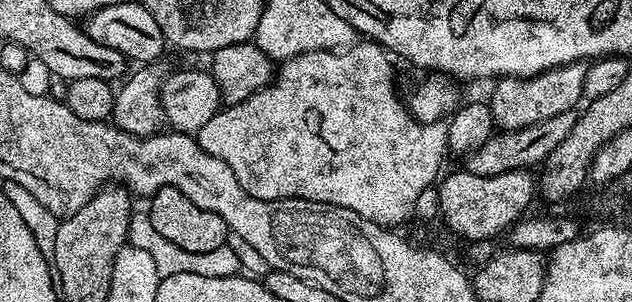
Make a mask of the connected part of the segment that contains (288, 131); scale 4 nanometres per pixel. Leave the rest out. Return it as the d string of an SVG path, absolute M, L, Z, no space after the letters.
M357 41L352 46L338 51L311 51L296 55L293 59L285 59L279 64L271 85L263 87L246 101L225 106L217 115L210 117L210 121L206 121L206 125L202 125L200 131L195 132L194 138L202 145L202 149L206 149L206 153L226 161L226 165L234 169L238 185L242 185L242 189L246 189L246 193L250 193L255 199L305 199L315 203L329 203L335 207L350 209L366 217L366 221L375 223L377 227L399 228L399 223L413 218L418 197L422 196L427 187L433 186L441 174L440 166L444 163L444 155L449 154L448 125L444 121L421 123L413 118L405 100L403 98L400 100L400 95L396 92L392 62L393 56L375 41Z

